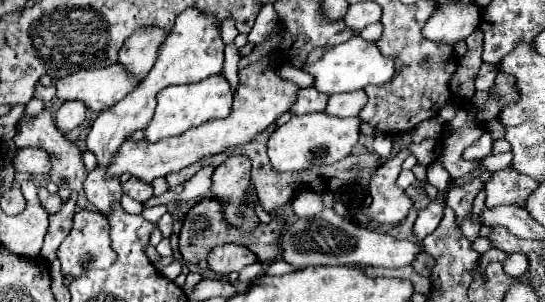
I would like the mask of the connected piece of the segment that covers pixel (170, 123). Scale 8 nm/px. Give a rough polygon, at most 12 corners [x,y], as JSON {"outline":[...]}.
{"outline":[[215,74],[157,94],[149,142],[227,118],[233,90]]}

